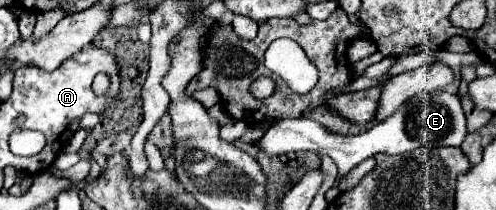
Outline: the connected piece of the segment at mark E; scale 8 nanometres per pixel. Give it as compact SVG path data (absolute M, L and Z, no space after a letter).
M439 91L433 95L419 95L403 103L391 117L381 121L379 125L371 127L365 133L359 135L339 135L329 131L325 125L313 121L313 119L285 119L279 123L273 123L269 131L255 143L259 151L267 153L269 157L279 157L285 153L299 153L299 151L317 151L327 153L338 168L340 180L349 169L359 165L361 161L373 157L375 153L389 153L399 155L405 151L413 151L421 145L427 147L459 147L467 135L465 129L465 113L459 103L459 97L447 91Z

